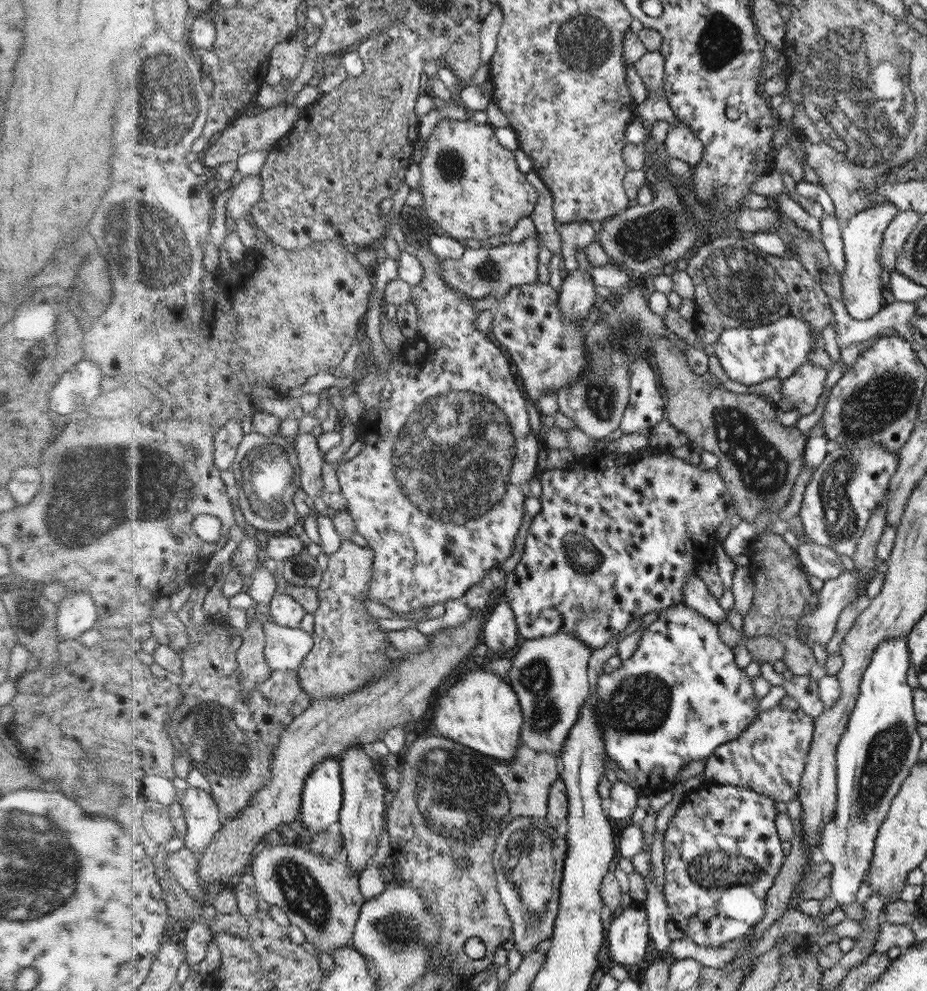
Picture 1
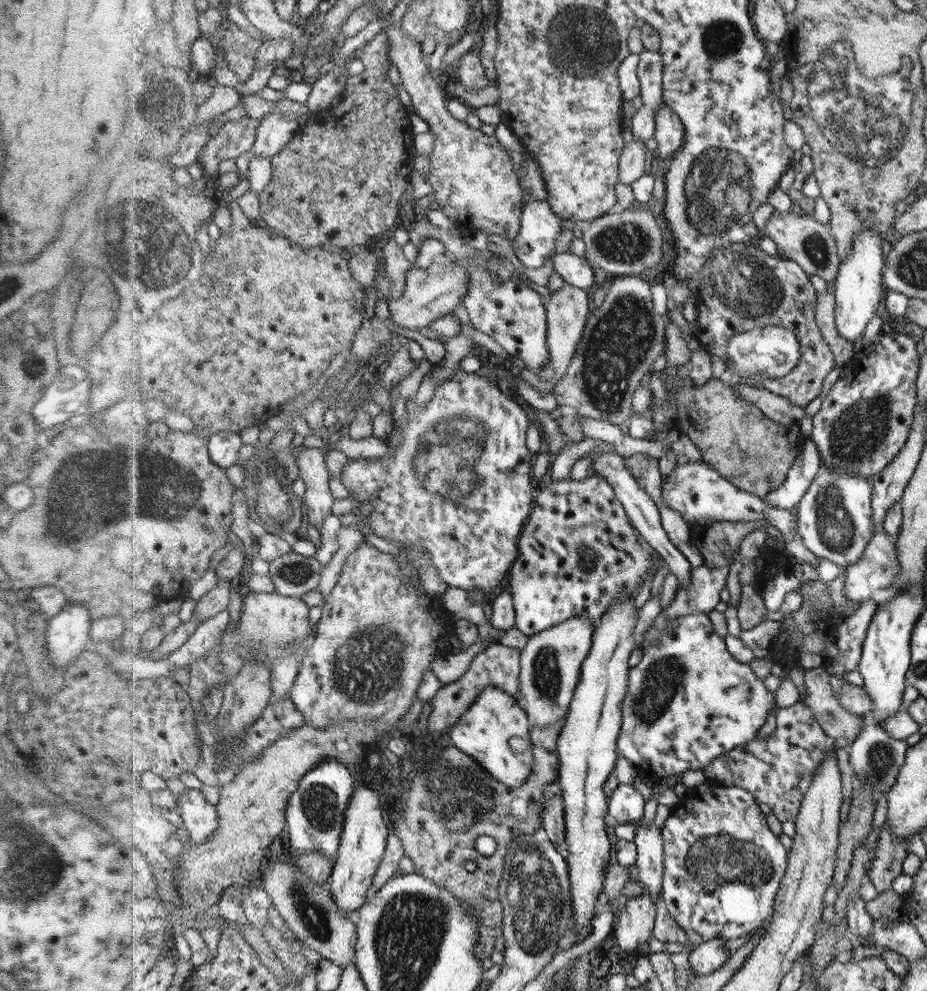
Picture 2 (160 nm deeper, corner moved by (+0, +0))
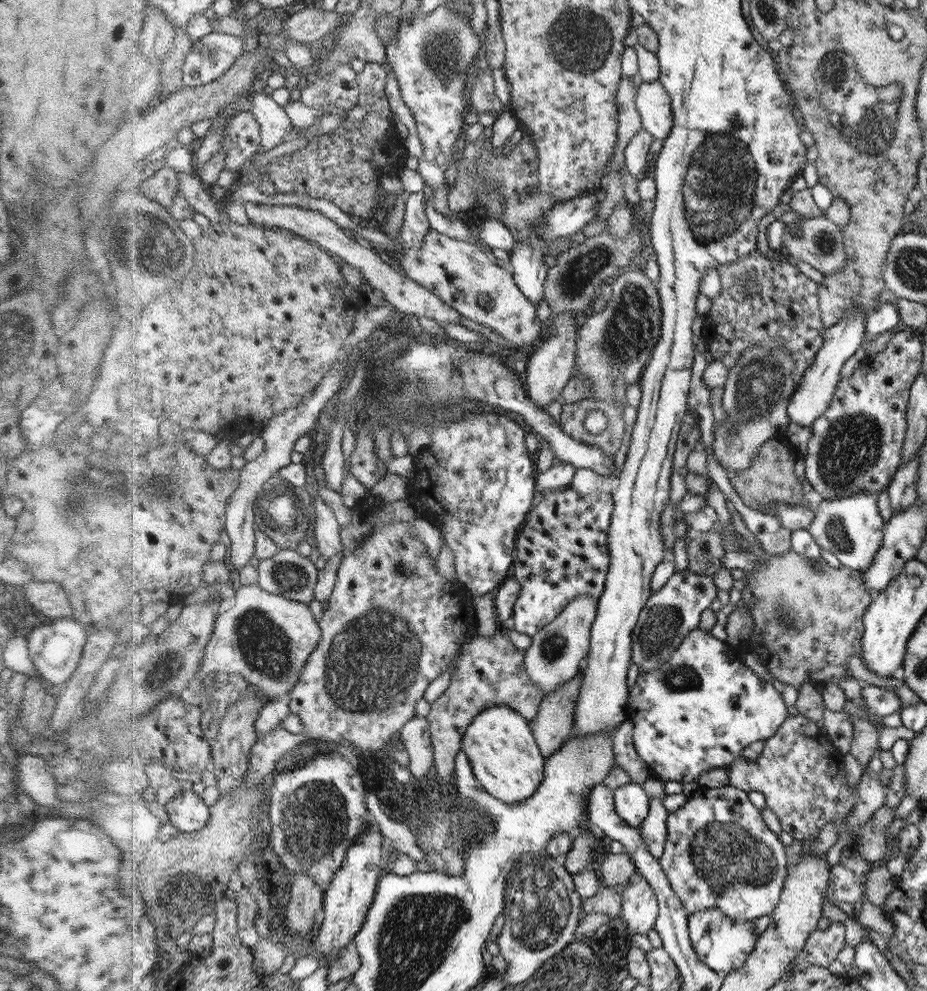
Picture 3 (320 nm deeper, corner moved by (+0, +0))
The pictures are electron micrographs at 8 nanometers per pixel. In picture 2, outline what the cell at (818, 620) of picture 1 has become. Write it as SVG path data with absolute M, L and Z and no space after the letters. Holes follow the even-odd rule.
M884 528L875 532L861 559L856 564L847 566L846 582L843 588L846 598L852 602L863 603L872 598L878 590L893 587L898 572L901 572L899 552L895 541L896 537L892 538Z

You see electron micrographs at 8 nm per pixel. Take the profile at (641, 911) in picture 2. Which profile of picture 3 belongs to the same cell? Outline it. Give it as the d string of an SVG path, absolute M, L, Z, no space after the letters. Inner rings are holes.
M646 879L627 883L622 895L621 918L627 930L647 934L654 929L659 917L659 901L655 890Z

